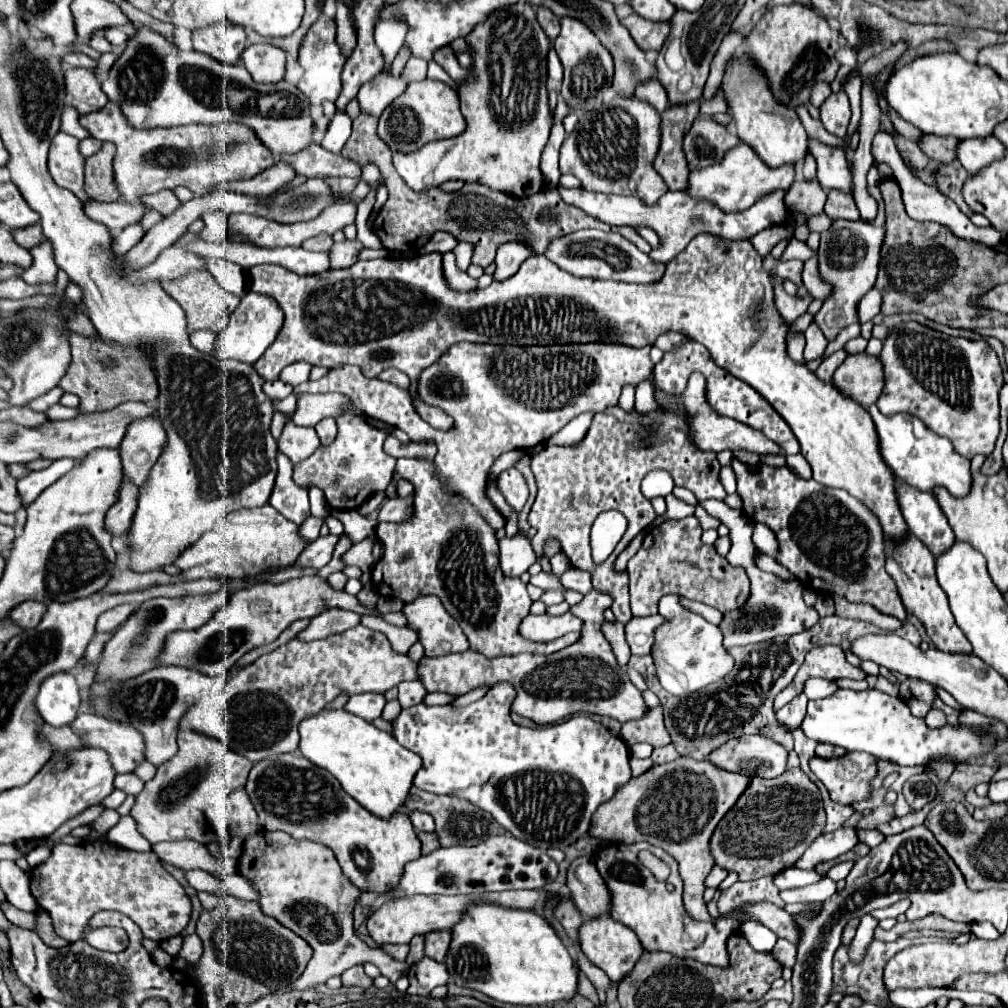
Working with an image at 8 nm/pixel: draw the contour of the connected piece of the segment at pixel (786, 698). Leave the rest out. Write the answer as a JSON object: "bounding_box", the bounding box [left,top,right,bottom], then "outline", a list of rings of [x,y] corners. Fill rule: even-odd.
{"bounding_box":[775,646,867,710],"outline":[[[817,646],[805,656],[805,662],[801,664],[793,682],[781,694],[777,694],[775,710],[789,704],[797,694],[801,694],[805,680],[813,676],[825,680],[839,680],[839,678],[863,680],[867,674],[845,660],[845,652],[841,646]]]}

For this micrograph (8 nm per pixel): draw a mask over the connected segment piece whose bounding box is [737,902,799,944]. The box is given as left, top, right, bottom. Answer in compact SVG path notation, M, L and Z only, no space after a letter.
M757 902L757 904L743 904L737 908L745 920L757 920L769 930L773 930L779 938L785 938L793 944L797 944L799 928L793 922L791 914L787 914L783 908L771 904L771 902Z

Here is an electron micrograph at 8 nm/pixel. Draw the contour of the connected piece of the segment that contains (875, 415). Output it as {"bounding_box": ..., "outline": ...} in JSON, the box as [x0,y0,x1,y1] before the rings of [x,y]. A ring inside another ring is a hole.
{"bounding_box":[869,404,971,496],"outline":[[[873,404],[869,406],[869,414],[875,422],[881,458],[891,468],[891,472],[897,476],[897,480],[921,488],[923,492],[933,494],[935,486],[945,486],[953,496],[965,496],[971,488],[971,462],[957,454],[953,444],[933,434],[921,420],[909,414],[897,414],[897,416],[885,416],[879,412],[879,408]]]}

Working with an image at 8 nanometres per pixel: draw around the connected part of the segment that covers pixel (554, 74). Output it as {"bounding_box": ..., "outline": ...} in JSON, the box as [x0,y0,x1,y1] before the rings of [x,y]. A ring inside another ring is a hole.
{"bounding_box":[547,44,563,80],"outline":[[[551,44],[551,50],[549,50],[547,56],[547,69],[549,77],[555,78],[555,80],[561,80],[563,78],[563,66],[559,56],[557,56],[557,52],[553,50],[553,44]]]}

